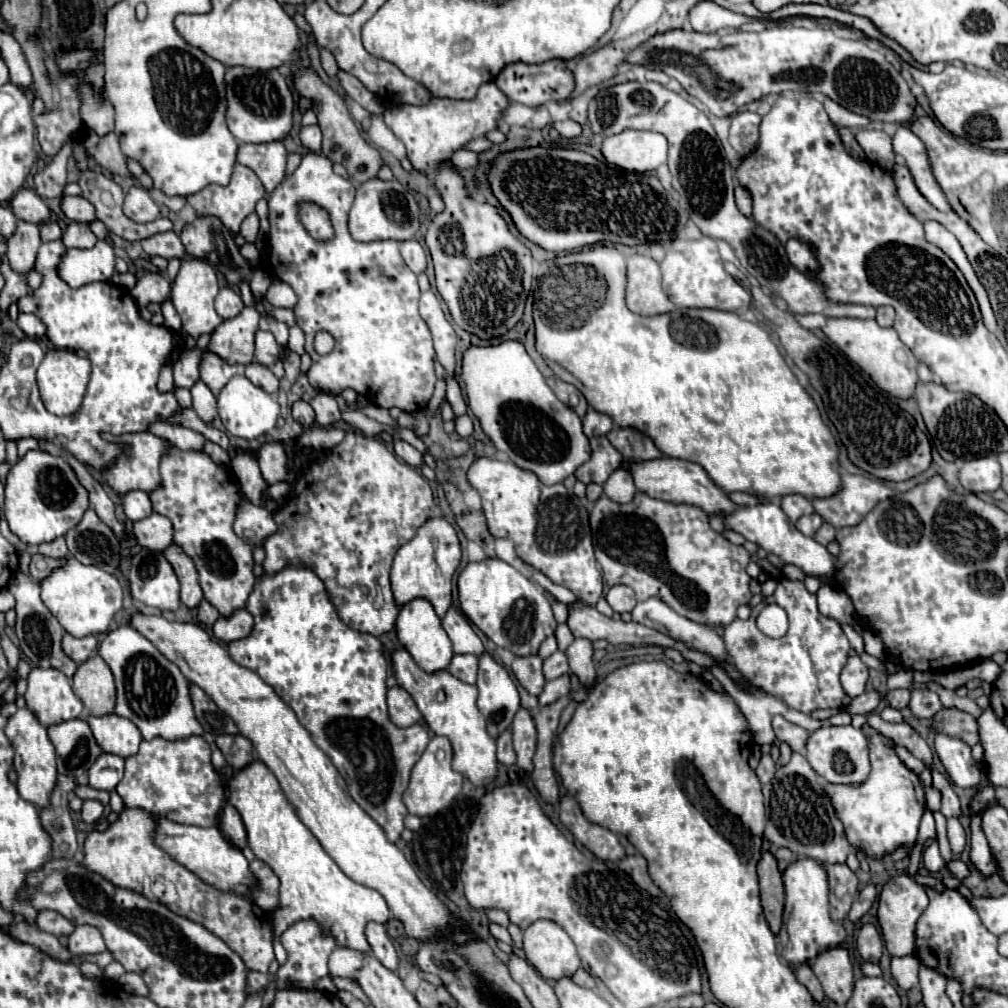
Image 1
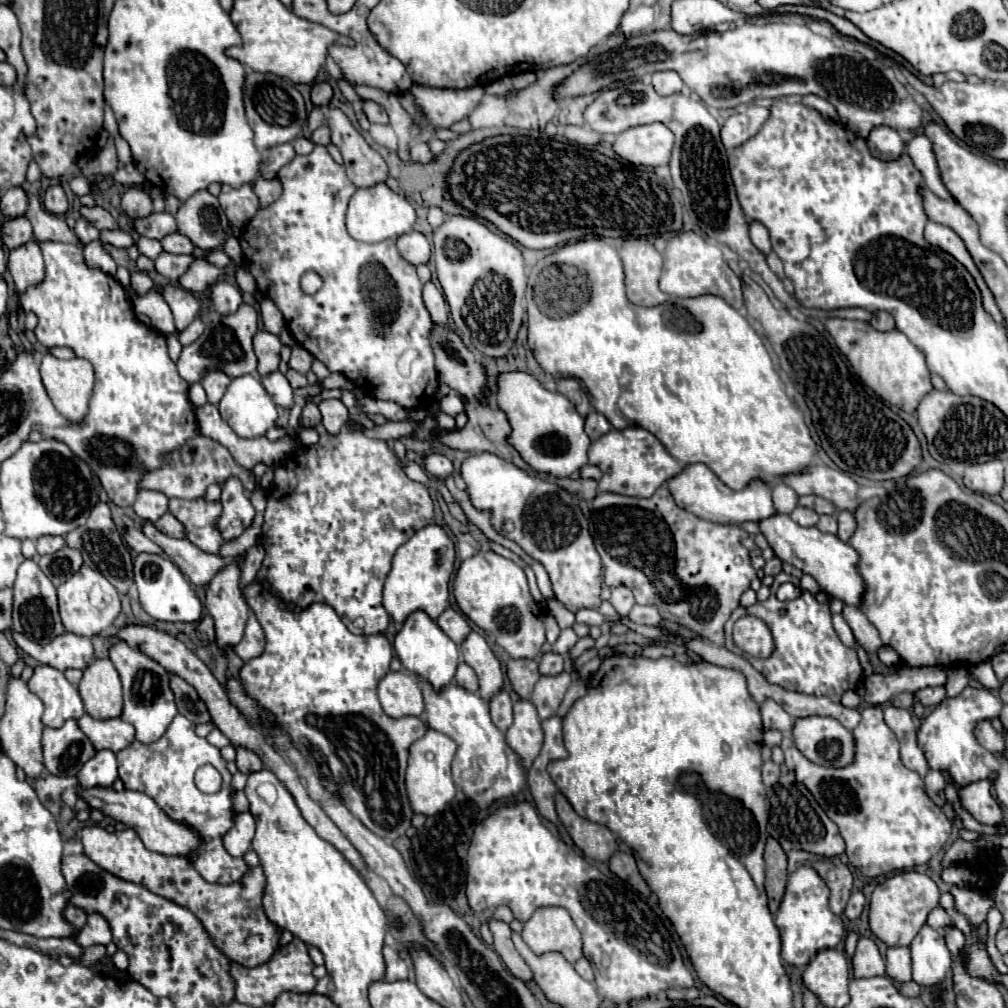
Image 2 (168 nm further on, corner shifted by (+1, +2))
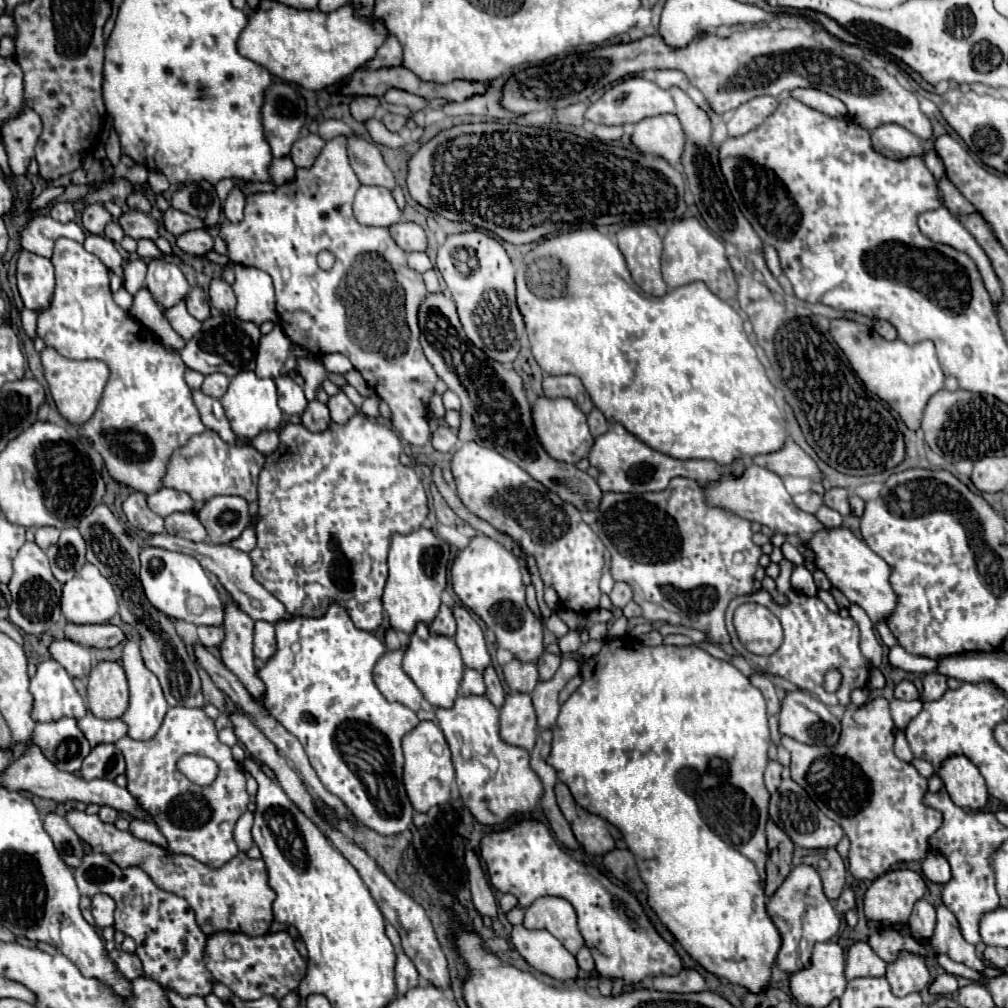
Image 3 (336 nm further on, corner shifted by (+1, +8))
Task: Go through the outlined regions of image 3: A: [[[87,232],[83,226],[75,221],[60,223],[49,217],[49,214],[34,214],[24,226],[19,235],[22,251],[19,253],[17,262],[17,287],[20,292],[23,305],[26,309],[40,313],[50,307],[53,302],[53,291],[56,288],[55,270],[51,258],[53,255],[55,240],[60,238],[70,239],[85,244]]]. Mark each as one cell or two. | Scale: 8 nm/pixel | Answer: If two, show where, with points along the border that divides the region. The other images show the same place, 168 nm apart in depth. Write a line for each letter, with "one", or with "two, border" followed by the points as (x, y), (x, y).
A: two, border (23, 250), (30, 250), (50, 259)

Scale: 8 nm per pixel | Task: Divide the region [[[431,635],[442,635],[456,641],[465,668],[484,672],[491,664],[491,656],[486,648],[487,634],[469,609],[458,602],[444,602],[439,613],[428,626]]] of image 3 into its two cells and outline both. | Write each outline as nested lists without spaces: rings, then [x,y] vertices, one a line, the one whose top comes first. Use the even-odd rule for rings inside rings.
[[[450,603],[441,604],[439,613],[433,619],[432,624],[428,626],[431,635],[442,635],[444,637],[454,638],[456,634],[456,618],[451,611]]]
[[[450,603],[451,611],[456,618],[456,641],[462,662],[465,668],[472,668],[475,671],[484,672],[484,669],[491,664],[491,656],[488,648],[486,648],[487,634],[475,618],[470,614],[469,609],[465,608],[461,603]]]

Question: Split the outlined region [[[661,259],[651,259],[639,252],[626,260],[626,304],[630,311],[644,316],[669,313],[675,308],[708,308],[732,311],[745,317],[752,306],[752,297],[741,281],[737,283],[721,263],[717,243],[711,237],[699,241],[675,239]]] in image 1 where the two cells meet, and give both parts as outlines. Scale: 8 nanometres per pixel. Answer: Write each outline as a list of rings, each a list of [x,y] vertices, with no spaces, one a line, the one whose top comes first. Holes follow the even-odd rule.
[[[703,237],[699,241],[685,241],[685,239],[675,239],[671,243],[671,249],[667,251],[667,255],[659,259],[660,270],[662,274],[662,288],[669,299],[672,299],[675,308],[708,308],[722,311],[732,311],[737,315],[745,317],[749,313],[752,306],[752,297],[744,288],[741,281],[737,283],[727,271],[725,271],[726,263],[721,263],[719,259],[719,251],[717,251],[717,243],[711,237]]]
[[[639,252],[626,260],[626,304],[630,311],[644,316],[657,316],[675,309],[662,288],[659,259],[651,259]]]

